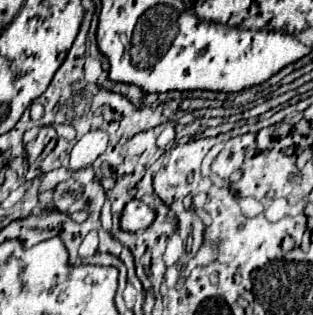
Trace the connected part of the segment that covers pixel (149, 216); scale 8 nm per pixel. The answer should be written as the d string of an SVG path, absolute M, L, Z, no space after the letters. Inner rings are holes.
M132 199L126 207L124 207L124 215L122 215L122 221L120 221L120 227L124 231L130 231L130 233L136 233L136 231L144 231L148 229L156 219L156 211L144 203L144 201L138 201L138 199Z

